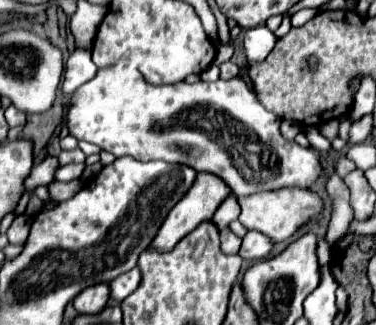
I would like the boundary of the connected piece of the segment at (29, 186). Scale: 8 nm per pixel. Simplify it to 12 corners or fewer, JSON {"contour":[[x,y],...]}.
{"contour":[[45,156],[31,168],[25,178],[26,190],[51,184],[51,174],[57,170],[59,160]]}

